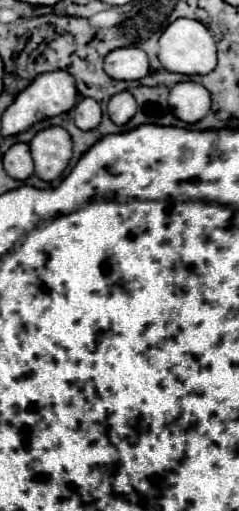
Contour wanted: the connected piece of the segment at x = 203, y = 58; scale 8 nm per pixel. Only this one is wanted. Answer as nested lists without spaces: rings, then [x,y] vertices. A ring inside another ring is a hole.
[[[193,19],[173,21],[159,39],[159,61],[171,73],[181,75],[207,75],[217,65],[217,47],[215,39],[209,35],[209,29]]]

